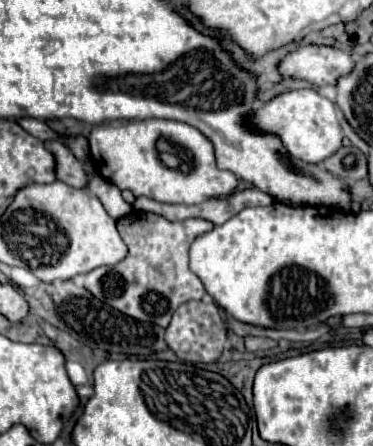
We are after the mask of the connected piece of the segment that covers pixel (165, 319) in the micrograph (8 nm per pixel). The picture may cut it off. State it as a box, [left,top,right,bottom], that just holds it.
[84,211,214,327]

